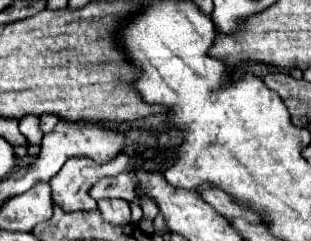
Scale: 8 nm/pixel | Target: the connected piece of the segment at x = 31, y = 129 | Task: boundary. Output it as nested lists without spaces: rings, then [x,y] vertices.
[[[27,115],[22,117],[18,123],[22,135],[26,137],[26,141],[28,141],[30,145],[40,145],[44,133],[40,131],[40,121],[38,121],[38,117]]]

